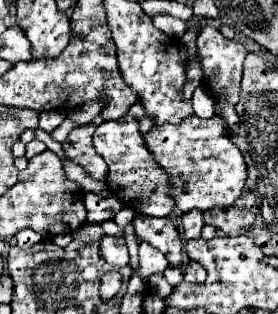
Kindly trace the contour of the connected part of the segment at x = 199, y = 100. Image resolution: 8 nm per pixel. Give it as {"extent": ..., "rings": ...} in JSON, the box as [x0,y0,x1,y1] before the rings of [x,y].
{"extent":[191,87,215,117],"rings":[[[197,87],[195,93],[193,93],[193,99],[191,99],[191,105],[193,105],[193,111],[195,115],[199,117],[211,117],[211,113],[215,111],[215,103],[211,101],[211,95],[203,89],[203,87]]]}

